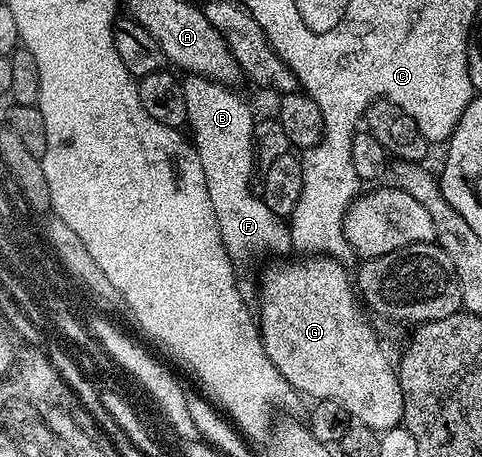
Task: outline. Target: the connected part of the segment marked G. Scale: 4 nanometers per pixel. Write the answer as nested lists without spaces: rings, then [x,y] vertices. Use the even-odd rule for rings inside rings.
[[[308,256],[304,262],[272,262],[260,274],[260,314],[258,310],[258,325],[260,328],[260,339],[266,348],[266,356],[274,364],[274,368],[278,368],[278,372],[292,386],[292,389],[301,395],[309,394],[312,400],[329,398],[330,400],[338,400],[338,404],[342,404],[346,408],[346,412],[352,414],[353,419],[361,426],[369,426],[370,429],[377,432],[383,432],[401,425],[404,421],[404,397],[402,396],[402,388],[400,387],[400,375],[397,367],[390,359],[384,355],[384,350],[380,347],[380,342],[376,339],[376,334],[372,331],[372,326],[368,323],[366,315],[360,311],[362,308],[361,299],[358,297],[357,291],[354,289],[353,279],[350,277],[349,271],[336,258],[325,258],[323,256]]]

